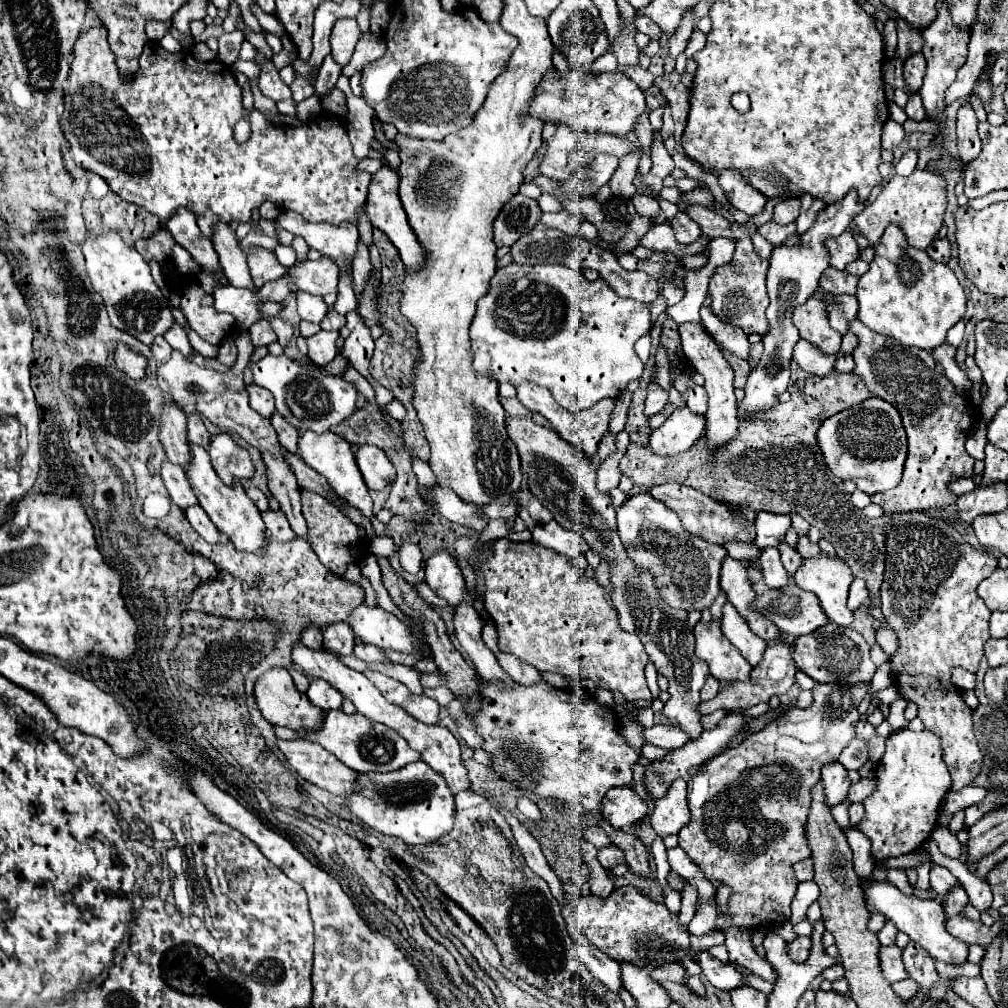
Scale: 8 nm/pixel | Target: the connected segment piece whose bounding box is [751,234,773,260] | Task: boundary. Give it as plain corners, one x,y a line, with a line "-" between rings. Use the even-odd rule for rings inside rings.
753,234
751,238
753,238
753,244
755,244
755,252
757,252
761,258
769,260
769,258
771,258
771,250
773,250
773,246
771,246
763,236
759,236
759,234

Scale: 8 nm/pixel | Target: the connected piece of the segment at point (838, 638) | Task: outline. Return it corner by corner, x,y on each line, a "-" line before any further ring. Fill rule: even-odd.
827,622
811,634
799,636
795,640
793,660
801,672
811,676
819,684
869,684
877,670
877,666
869,658
869,644
865,642
865,638
855,630
835,626
833,622

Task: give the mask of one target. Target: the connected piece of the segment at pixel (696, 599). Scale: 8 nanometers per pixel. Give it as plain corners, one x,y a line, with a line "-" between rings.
649,492
633,494
623,502
623,506
619,506
617,528
633,562
655,574
655,582
671,606
703,610
713,604
721,590
719,570
723,560
729,556
723,546
689,534
681,526
679,516
663,502
655,500

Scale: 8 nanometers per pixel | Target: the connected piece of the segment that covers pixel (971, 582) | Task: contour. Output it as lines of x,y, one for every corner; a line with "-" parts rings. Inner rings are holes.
911,510
893,514
891,524
885,532
885,574
881,584
881,610
889,626
897,634
897,652
891,656
891,678
899,694
915,702
919,708
919,718
925,724
925,730
941,738
943,762
949,768
953,788
963,790
969,786
975,776
981,772
981,752
973,734
973,710
963,702
961,690
951,682
951,668
961,666
969,672
977,672
979,660
983,658
983,644
989,638
989,618
991,610
977,594
977,586
983,578
991,576
997,568
997,558
991,552
977,550
971,544
963,542
961,534
941,518
935,518
927,512

